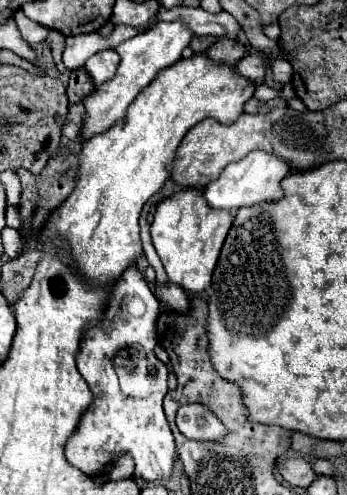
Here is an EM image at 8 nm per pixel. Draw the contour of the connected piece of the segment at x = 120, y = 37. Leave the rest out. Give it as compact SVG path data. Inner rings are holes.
M116 26L112 36L102 38L98 32L92 34L80 34L80 36L68 36L66 38L66 48L62 54L62 62L66 64L68 70L78 70L82 68L84 60L88 60L92 54L106 50L106 48L114 48L120 42L144 32L148 28L130 28L130 26Z

